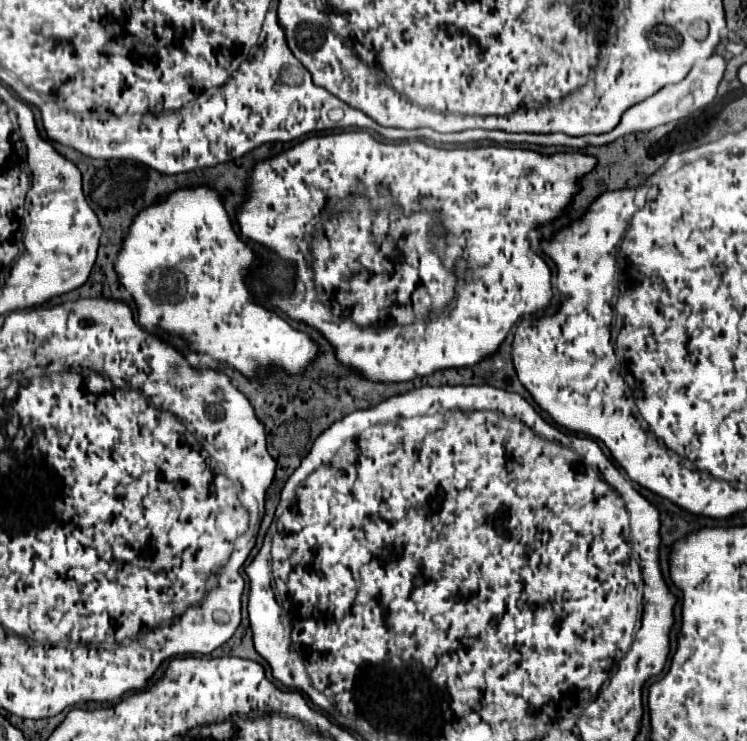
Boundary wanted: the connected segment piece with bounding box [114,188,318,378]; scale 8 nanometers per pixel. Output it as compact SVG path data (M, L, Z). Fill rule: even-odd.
M192 188L172 192L166 200L144 208L134 218L114 268L120 276L120 284L138 304L142 326L156 326L174 332L188 340L196 352L226 362L248 378L272 364L280 366L288 374L300 374L316 356L318 346L306 334L294 330L276 312L270 312L266 306L254 302L244 284L244 274L254 264L258 264L258 260L232 230L218 192L210 188Z

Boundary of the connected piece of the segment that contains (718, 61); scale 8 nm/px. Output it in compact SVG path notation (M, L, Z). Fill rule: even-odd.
M712 54L710 58L706 60L700 60L692 66L690 74L678 82L678 84L670 84L662 90L658 90L654 96L638 102L634 108L628 108L624 114L622 114L622 120L618 124L618 128L614 128L612 132L608 134L602 134L602 144L610 144L614 142L616 138L622 138L626 134L636 134L636 132L648 132L660 124L668 124L672 120L680 120L704 106L708 106L714 96L716 96L716 88L718 88L718 82L722 80L722 74L724 74L724 68L726 68L726 62L722 56L718 54Z

